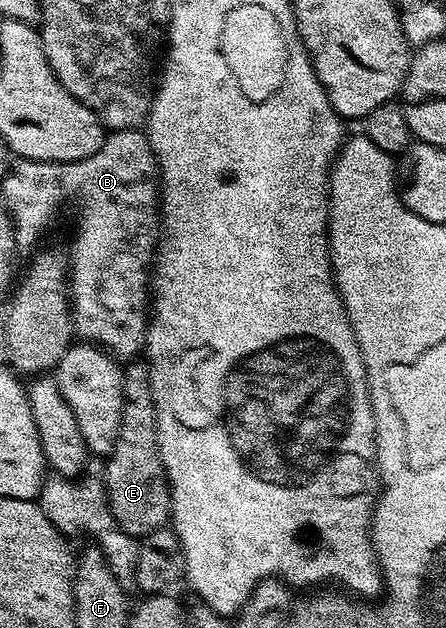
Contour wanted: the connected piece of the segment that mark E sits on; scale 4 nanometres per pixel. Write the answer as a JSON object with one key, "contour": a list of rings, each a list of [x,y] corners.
{"contour":[[[132,360],[124,366],[122,380],[122,428],[118,432],[118,440],[114,444],[112,453],[107,455],[108,467],[102,470],[104,489],[108,495],[108,508],[114,520],[133,536],[143,536],[152,530],[161,529],[169,521],[172,509],[172,489],[168,487],[168,477],[162,464],[160,445],[158,444],[158,416],[156,415],[156,401],[152,391],[152,372],[144,360]]]}

